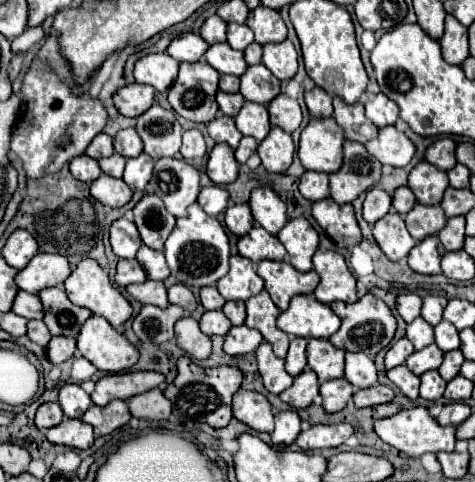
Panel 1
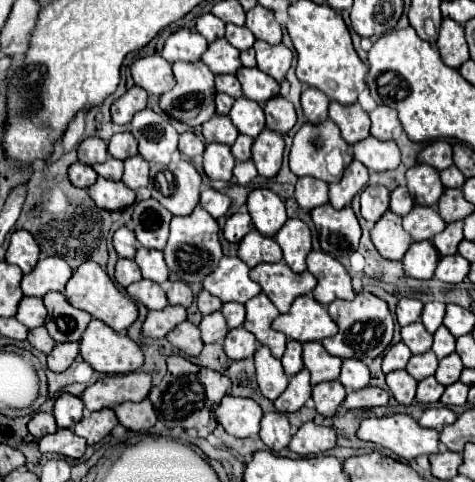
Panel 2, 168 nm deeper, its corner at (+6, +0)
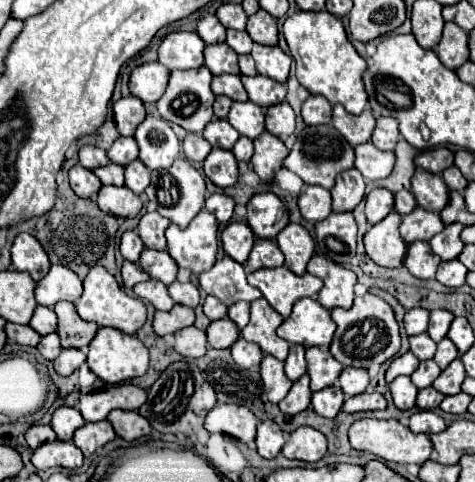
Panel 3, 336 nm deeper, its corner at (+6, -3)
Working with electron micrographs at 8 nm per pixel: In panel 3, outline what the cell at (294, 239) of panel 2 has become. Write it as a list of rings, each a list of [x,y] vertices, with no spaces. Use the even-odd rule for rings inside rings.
[[[287,224],[277,234],[275,242],[285,256],[285,266],[297,276],[305,274],[305,266],[315,250],[315,242],[309,232],[301,224]]]

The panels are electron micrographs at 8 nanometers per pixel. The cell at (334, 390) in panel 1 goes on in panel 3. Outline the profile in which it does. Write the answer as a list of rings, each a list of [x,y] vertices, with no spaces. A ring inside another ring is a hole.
[[[329,386],[325,390],[319,390],[313,394],[313,400],[311,400],[311,406],[317,414],[321,414],[323,418],[335,418],[341,410],[345,402],[345,394],[341,392],[341,388],[337,386]]]

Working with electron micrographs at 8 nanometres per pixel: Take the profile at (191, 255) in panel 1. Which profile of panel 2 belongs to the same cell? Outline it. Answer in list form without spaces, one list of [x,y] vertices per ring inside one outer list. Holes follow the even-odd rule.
[[[199,205],[193,209],[191,215],[173,217],[171,235],[167,239],[163,253],[165,253],[165,263],[173,275],[177,275],[185,283],[203,283],[203,277],[207,277],[223,257],[217,221]]]

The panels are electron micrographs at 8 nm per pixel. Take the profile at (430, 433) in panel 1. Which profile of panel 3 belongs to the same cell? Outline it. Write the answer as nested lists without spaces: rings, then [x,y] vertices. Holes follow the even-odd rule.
[[[363,418],[351,424],[349,428],[349,442],[355,450],[361,452],[371,452],[383,460],[389,462],[397,462],[397,464],[423,464],[425,460],[429,460],[433,446],[427,434],[413,434],[407,426],[399,424],[397,420],[371,420],[371,418]]]

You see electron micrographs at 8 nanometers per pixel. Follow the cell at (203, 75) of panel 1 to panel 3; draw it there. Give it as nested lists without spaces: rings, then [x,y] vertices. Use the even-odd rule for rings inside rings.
[[[201,66],[197,70],[175,70],[171,72],[169,86],[165,94],[157,100],[157,110],[163,120],[179,124],[187,132],[201,132],[213,120],[213,100],[215,94],[211,92],[211,78],[213,74]]]

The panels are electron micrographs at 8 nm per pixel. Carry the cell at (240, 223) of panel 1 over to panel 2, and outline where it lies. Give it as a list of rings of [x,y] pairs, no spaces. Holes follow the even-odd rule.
[[[233,213],[223,227],[223,235],[229,243],[239,243],[241,237],[245,237],[251,229],[253,229],[253,221],[249,213]]]

